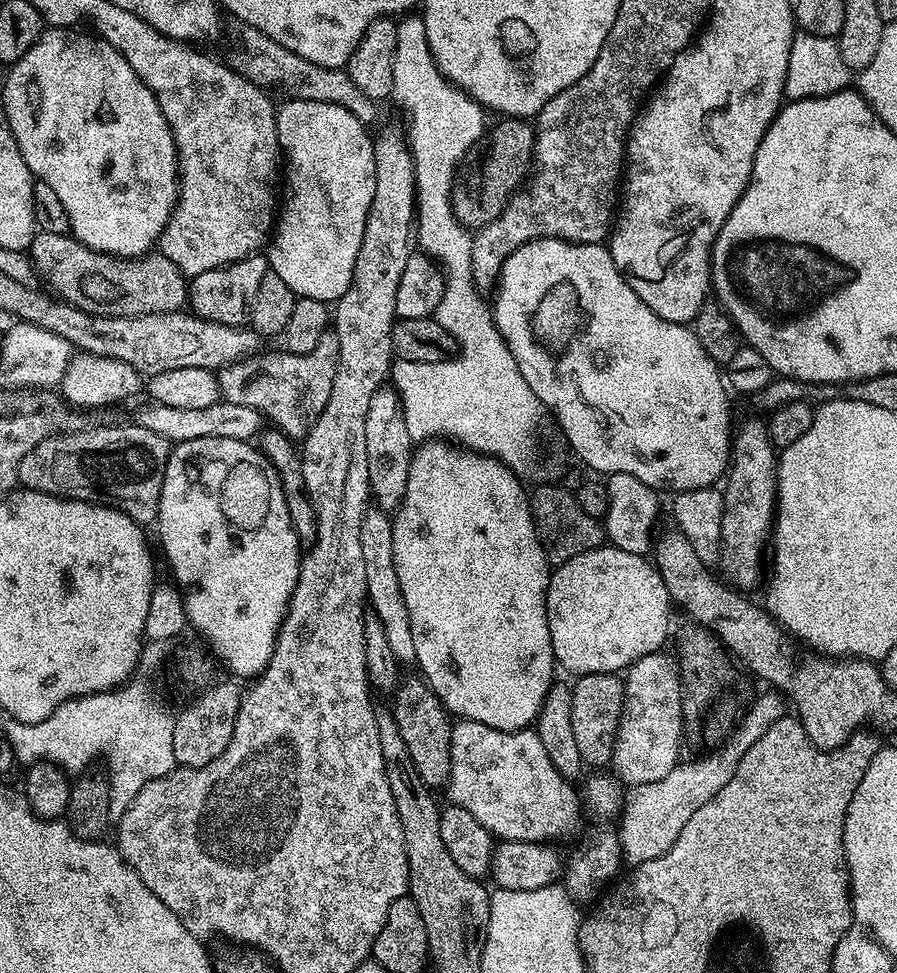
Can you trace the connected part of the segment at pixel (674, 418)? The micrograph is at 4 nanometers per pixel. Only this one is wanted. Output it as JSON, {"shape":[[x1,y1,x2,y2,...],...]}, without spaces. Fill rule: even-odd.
{"shape":[[547,238,531,240,516,250,514,254,510,254,504,267,500,269,499,292,500,297,497,298,496,304,494,300,494,315,498,330,513,352,518,368,522,370,522,376,526,378,534,394,544,404,545,409,550,410,551,415,552,412,556,415,556,424,560,427,561,434,568,439,573,454,586,467,593,468,596,471,593,473,634,474,634,478,646,482,651,488,657,490,665,488,668,494,711,488,725,475,730,464,734,423,732,424,732,412,728,409,730,392,726,387,721,365,708,356,691,327,658,318,658,314,654,314,654,310,650,310,650,306,646,306,646,302,642,302,638,294,634,294,634,290,624,279,624,274,616,269,611,251,603,243,569,244,567,240]]}

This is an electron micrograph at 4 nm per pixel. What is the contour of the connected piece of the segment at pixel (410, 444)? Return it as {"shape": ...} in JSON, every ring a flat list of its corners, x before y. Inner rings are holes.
{"shape":[[385,386,370,398,370,410,366,410,366,466,368,467,368,491,375,505,389,514,395,513,406,492,406,478,412,465,414,442,410,430,406,430,406,418,400,405,400,393,395,387]]}

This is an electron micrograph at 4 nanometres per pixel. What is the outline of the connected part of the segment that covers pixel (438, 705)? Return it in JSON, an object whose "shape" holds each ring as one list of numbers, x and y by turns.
{"shape":[[423,678,401,679,391,700,390,711,396,720,398,734,402,734,402,742,406,742,406,750,410,750,410,758,414,758,414,770,418,770,422,782,430,786,443,785,447,781,450,768,450,738,453,726,448,709,432,693,432,687]]}

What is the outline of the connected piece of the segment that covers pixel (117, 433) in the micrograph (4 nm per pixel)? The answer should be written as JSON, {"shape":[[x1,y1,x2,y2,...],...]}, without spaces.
{"shape":[[128,422,121,428,84,428,81,432,64,432,61,436,53,434,38,442,38,446,22,458,22,466,18,466,18,481,30,492,48,492,52,496,63,496,65,500,107,504,125,512,135,524,148,526,158,514,169,451,170,441,135,422]]}

